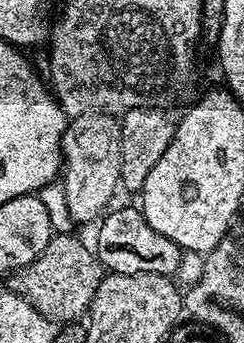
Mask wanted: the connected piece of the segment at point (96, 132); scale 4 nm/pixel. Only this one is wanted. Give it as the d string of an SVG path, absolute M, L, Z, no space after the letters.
M105 113L75 118L64 136L64 174L60 179L67 193L68 212L73 222L78 225L93 224L115 202L114 190L119 190L121 181L121 122L115 116Z

